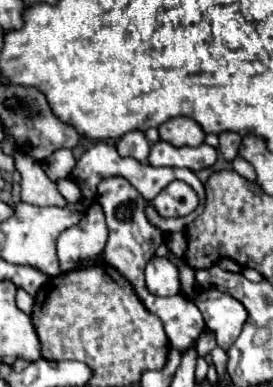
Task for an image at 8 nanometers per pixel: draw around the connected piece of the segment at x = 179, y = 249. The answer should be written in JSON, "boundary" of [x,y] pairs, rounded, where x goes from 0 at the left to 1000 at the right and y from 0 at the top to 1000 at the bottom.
{"boundary":[[[630,602],[630,607],[615,612],[615,638],[623,638],[623,649],[630,649],[637,659],[667,664],[674,649],[681,649],[681,612],[674,612],[674,602]]]}

